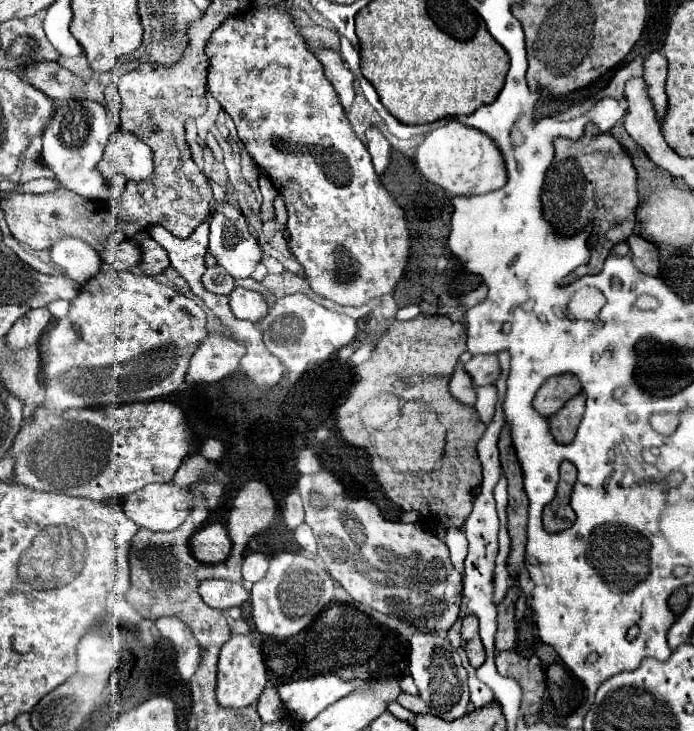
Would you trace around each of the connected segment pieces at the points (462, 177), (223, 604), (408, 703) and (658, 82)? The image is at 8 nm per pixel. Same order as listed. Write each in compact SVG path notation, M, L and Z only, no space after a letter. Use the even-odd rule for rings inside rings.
M451 120L445 126L429 132L417 146L413 164L417 174L441 186L451 196L487 194L491 190L503 188L507 180L505 162L501 160L497 146L489 142L489 136L481 136L481 132L475 132L475 128L457 124L457 120Z
M209 578L199 584L199 596L203 602L217 610L227 610L233 606L243 606L249 602L249 592L243 588L243 584L229 582L229 580L217 580Z
M399 694L397 702L401 706L405 706L407 710L415 712L415 714L425 714L427 712L427 704L419 698L419 696L411 696L411 694Z
M651 52L643 64L643 80L647 86L647 94L657 110L659 124L667 114L667 94L665 94L665 80L667 80L667 60L661 52Z

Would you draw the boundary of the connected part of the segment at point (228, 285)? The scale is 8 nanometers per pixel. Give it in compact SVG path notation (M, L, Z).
M221 266L207 268L201 280L203 280L203 286L213 294L231 294L231 290L235 288L235 280Z

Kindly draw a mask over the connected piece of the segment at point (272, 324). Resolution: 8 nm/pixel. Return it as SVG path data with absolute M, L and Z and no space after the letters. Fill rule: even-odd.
M305 294L283 296L269 310L265 320L261 320L263 342L273 356L277 356L289 372L305 372L311 364L323 364L339 348L355 340L357 322L345 314L327 310L307 298Z

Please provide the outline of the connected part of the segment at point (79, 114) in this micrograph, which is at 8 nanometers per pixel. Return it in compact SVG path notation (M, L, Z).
M71 100L61 108L57 108L55 116L51 118L43 134L43 160L55 172L63 188L77 192L87 200L95 200L95 202L107 200L109 188L103 176L95 168L105 152L111 132L113 132L113 126L107 118L105 106L99 102Z

